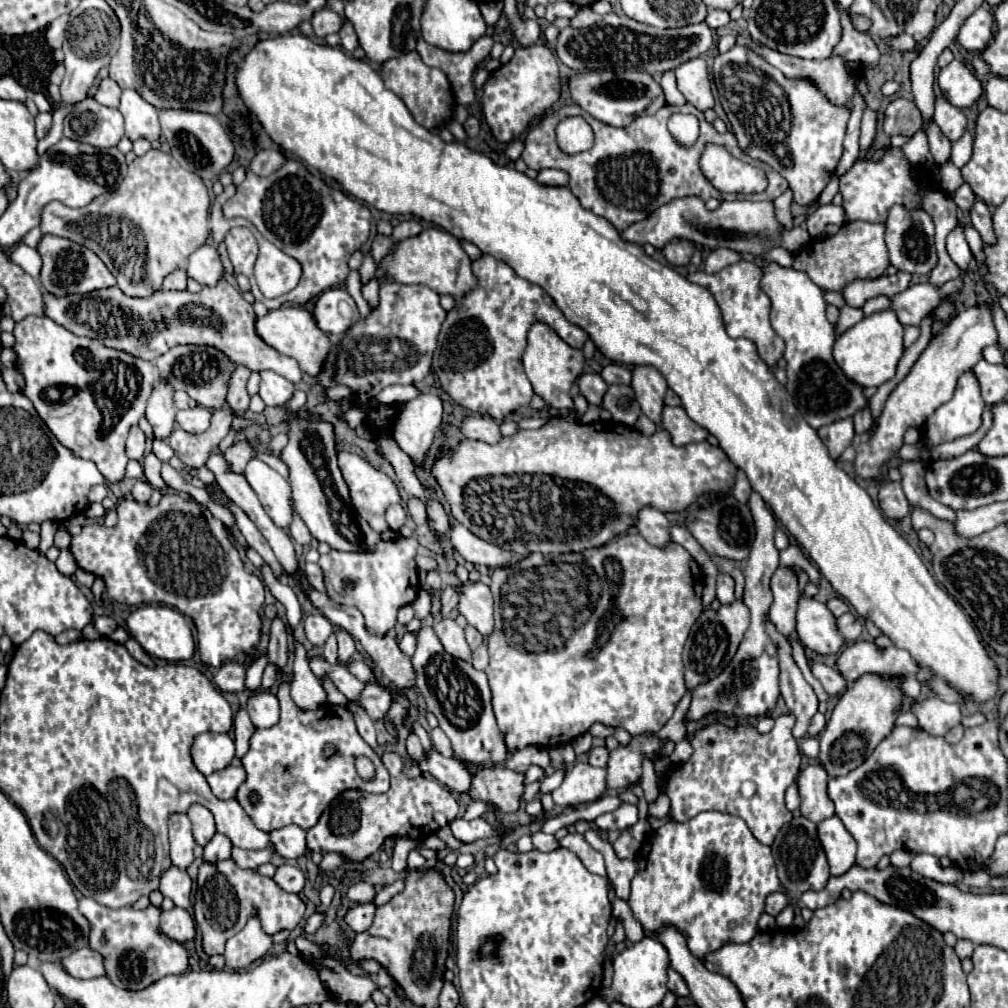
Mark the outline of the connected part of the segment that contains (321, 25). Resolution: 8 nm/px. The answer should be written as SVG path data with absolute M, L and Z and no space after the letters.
M319 9L311 17L313 33L317 35L317 39L323 39L329 33L337 33L341 23L343 23L343 19L335 11L331 11L331 9Z

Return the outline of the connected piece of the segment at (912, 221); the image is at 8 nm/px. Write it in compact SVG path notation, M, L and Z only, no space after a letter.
M893 205L885 221L885 243L889 247L891 265L909 273L929 273L937 265L937 253L933 245L933 219L923 209L907 209L905 205Z

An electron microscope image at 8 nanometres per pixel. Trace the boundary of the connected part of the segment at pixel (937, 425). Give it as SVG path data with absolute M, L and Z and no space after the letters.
M965 371L957 381L953 399L943 403L925 421L925 435L929 439L929 445L939 445L975 433L981 425L983 409L985 401L981 399L977 377L973 371Z

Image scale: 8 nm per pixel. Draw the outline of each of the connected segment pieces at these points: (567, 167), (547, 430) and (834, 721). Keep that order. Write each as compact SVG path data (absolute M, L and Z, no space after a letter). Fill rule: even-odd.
M685 103L683 107L675 107L675 105L665 105L661 107L655 115L639 115L635 117L629 125L625 127L613 127L607 123L597 121L595 117L591 117L587 111L583 111L577 105L565 105L549 115L545 115L535 127L531 127L531 131L525 137L525 151L523 151L523 161L527 163L527 167L539 171L545 167L553 167L553 169L561 169L569 173L569 189L571 193L579 199L579 203L593 211L599 217L605 217L617 231L623 231L625 227L643 221L645 217L649 217L655 209L657 209L657 193L659 193L659 207L671 203L673 199L679 197L701 197L703 201L707 201L709 197L715 197L719 201L727 199L749 199L749 201L773 201L775 197L779 197L781 193L785 193L787 181L773 171L769 165L761 163L761 161L753 161L751 157L747 157L739 145L737 139L731 131L725 133L717 133L715 127L711 123L705 121L703 113L693 107L691 103ZM673 113L693 113L699 119L701 125L701 135L697 139L697 143L691 149L685 149L681 145L677 145L667 129L667 119ZM569 115L581 115L593 129L595 133L595 143L589 151L585 153L577 153L577 155L565 155L557 143L555 143L555 127L561 119L569 117ZM707 143L715 143L715 145L723 145L733 157L751 163L759 169L763 169L767 173L767 181L769 187L759 193L759 195L735 195L735 193L721 193L717 191L703 175L701 171L701 155Z
M555 419L539 429L503 437L501 443L495 445L465 439L453 455L435 461L433 475L451 505L453 517L461 525L469 527L477 537L521 555L521 551L569 553L599 547L625 533L635 523L637 511L645 505L657 507L663 513L683 511L701 493L729 491L735 481L735 469L725 451L711 447L707 441L675 447L663 429L657 429L653 437L645 437L635 427L625 427L615 421L583 425Z
M863 675L857 679L845 695L839 697L839 703L835 705L831 719L827 721L827 727L819 735L821 743L821 765L825 767L827 775L831 779L843 777L855 767L867 759L877 743L889 735L893 729L895 717L899 715L901 707L901 685L897 679L881 679L879 675Z

